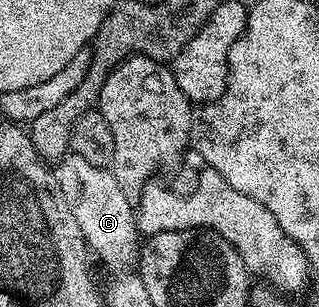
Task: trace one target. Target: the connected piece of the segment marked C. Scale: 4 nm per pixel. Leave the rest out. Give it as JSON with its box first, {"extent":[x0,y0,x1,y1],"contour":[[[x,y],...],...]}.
{"extent":[56,153,141,265],"contour":[[[69,153],[58,162],[56,179],[81,228],[88,248],[109,265],[134,264],[141,249],[138,216],[127,197],[128,190],[118,184],[110,168],[90,164],[85,157]]]}

